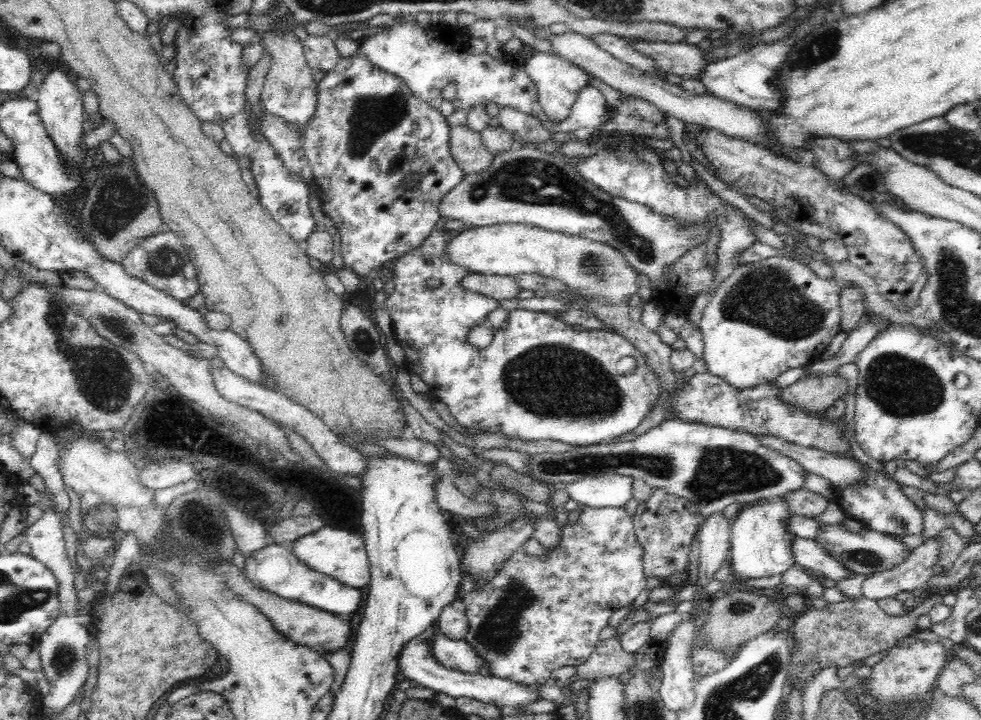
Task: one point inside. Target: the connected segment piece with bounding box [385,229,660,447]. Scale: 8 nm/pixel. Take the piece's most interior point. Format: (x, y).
(540, 379)

